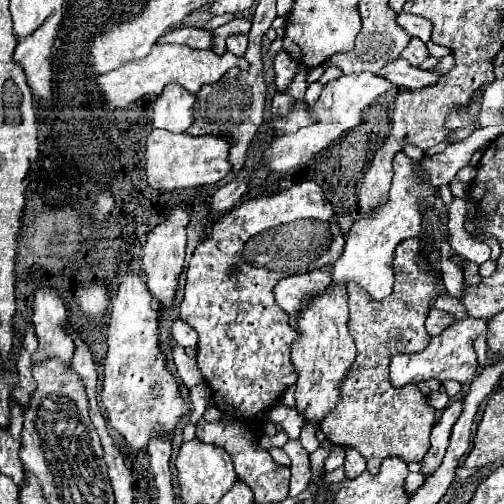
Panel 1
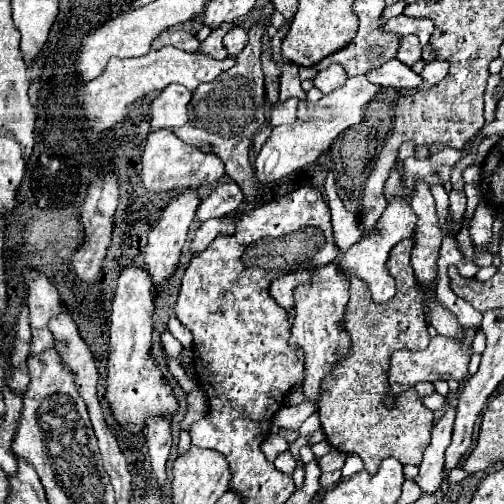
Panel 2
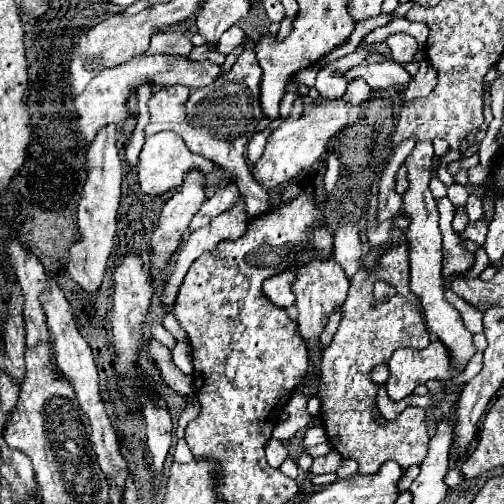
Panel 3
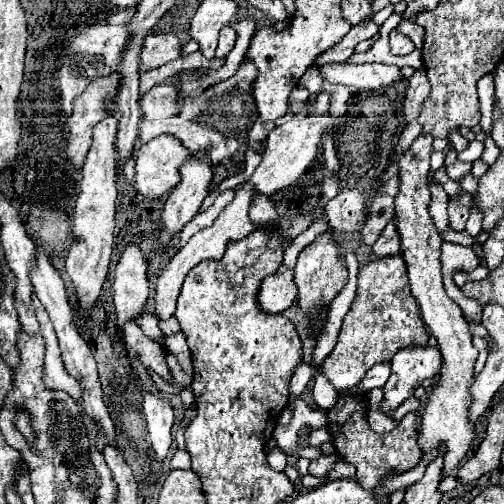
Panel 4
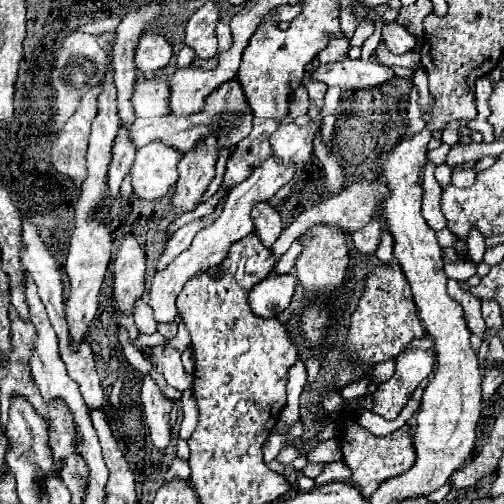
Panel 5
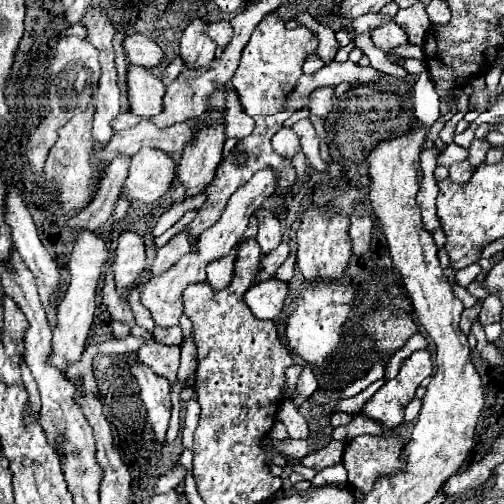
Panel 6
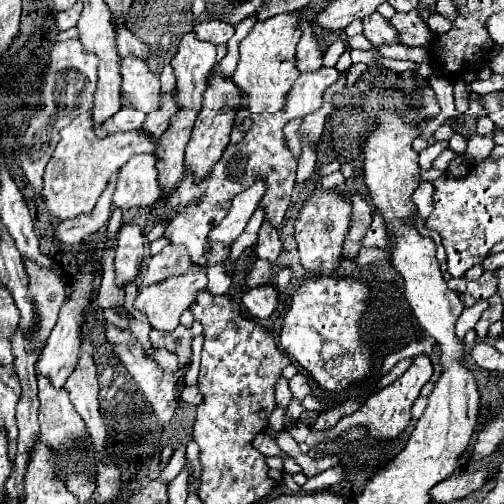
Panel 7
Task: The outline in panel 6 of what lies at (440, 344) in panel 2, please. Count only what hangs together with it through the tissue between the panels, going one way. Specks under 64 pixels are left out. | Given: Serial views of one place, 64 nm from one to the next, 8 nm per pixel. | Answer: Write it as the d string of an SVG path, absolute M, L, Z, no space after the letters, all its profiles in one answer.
M428 350L412 352L402 362L402 368L394 380L388 380L364 406L362 412L366 418L378 420L384 430L394 430L404 422L404 408L414 398L416 388L424 378L432 374L432 360Z

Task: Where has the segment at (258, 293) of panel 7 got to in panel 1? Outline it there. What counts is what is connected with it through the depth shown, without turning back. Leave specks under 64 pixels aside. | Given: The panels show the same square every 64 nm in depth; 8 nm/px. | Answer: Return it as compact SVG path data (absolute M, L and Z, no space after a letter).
M314 270L314 272L304 272L304 274L282 278L274 286L276 304L290 316L296 316L302 308L302 302L308 300L308 296L316 296L324 292L328 282L330 282L328 270Z

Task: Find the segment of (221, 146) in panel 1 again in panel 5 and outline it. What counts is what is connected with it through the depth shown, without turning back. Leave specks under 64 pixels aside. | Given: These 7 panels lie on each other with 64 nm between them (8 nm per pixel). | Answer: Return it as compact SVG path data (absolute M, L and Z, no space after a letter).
M152 142L140 148L130 170L134 194L142 200L158 200L166 196L178 180L176 164L180 158L182 154L178 150L168 148L162 142Z

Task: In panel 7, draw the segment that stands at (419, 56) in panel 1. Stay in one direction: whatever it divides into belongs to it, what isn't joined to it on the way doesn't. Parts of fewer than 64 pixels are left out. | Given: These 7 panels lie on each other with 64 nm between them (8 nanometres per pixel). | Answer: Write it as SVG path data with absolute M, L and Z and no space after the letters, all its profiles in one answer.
M372 12L372 16L368 16L368 20L362 20L362 26L364 26L364 36L374 44L374 46L380 46L380 44L394 44L394 40L398 42L396 38L396 30L392 26L388 26L386 18L382 18L378 12Z

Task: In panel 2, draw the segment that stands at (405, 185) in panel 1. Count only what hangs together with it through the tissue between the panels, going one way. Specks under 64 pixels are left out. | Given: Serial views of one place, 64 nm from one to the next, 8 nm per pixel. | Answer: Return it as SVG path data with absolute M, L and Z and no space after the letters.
M408 196L404 200L392 200L388 204L388 208L384 210L384 214L380 216L378 224L376 224L376 232L364 232L362 234L362 240L358 244L354 244L344 256L340 256L340 262L338 266L342 268L344 274L354 274L358 278L362 278L370 292L372 292L372 298L376 304L380 302L386 302L394 296L396 292L396 286L394 286L394 280L392 276L388 274L386 270L386 260L388 260L388 252L392 250L392 246L396 246L400 240L404 238L410 238L414 234L414 228L416 228L416 214L412 212L410 208L410 202L408 202Z

